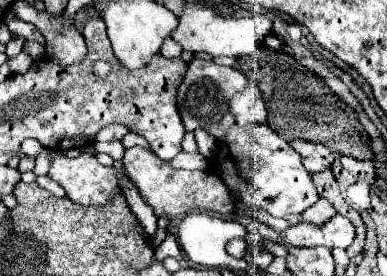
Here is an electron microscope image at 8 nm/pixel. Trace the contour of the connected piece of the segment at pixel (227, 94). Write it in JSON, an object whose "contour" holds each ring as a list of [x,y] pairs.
{"contour":[[[191,60],[187,64],[185,78],[177,88],[177,110],[185,124],[187,132],[197,128],[209,128],[211,124],[219,124],[221,118],[229,112],[229,100],[247,86],[253,86],[251,80],[235,68],[219,66],[213,60]]]}

